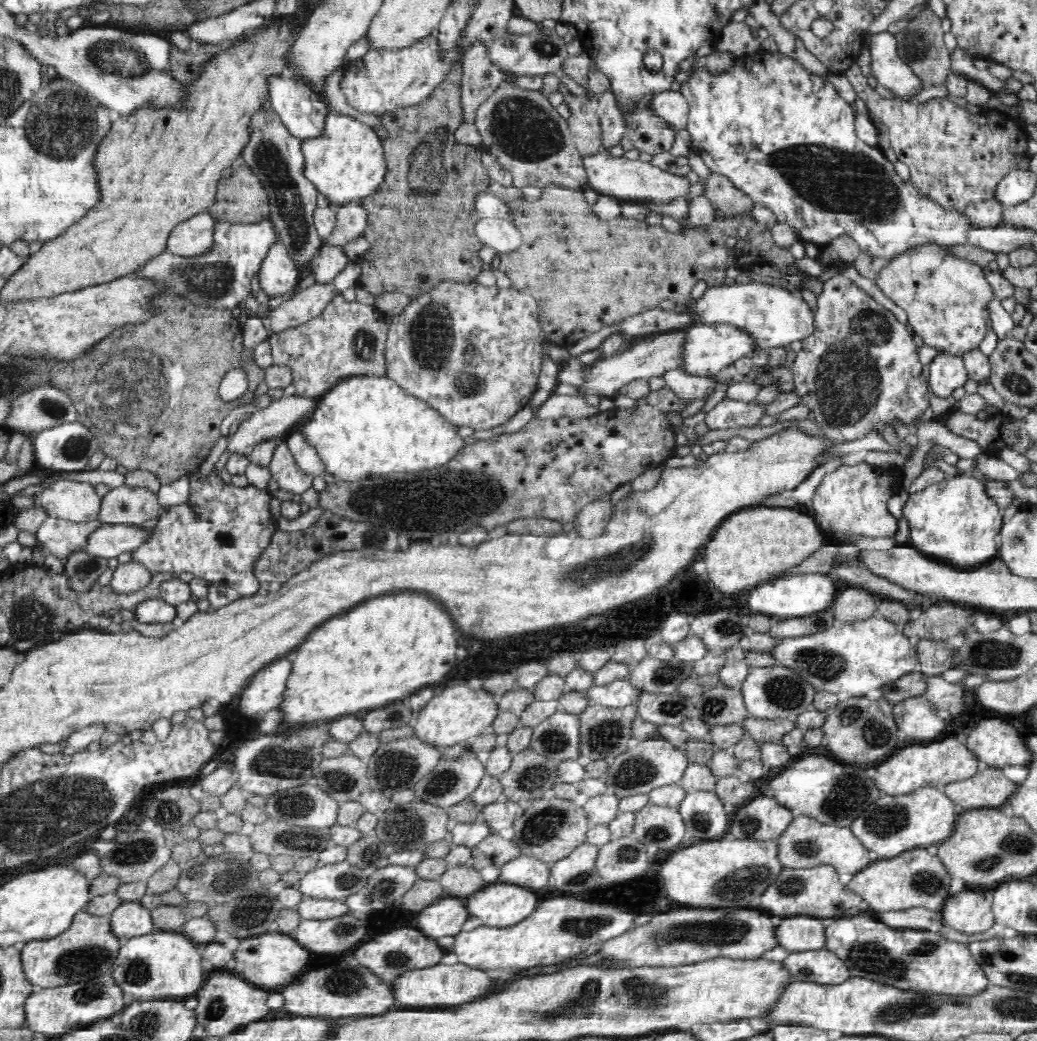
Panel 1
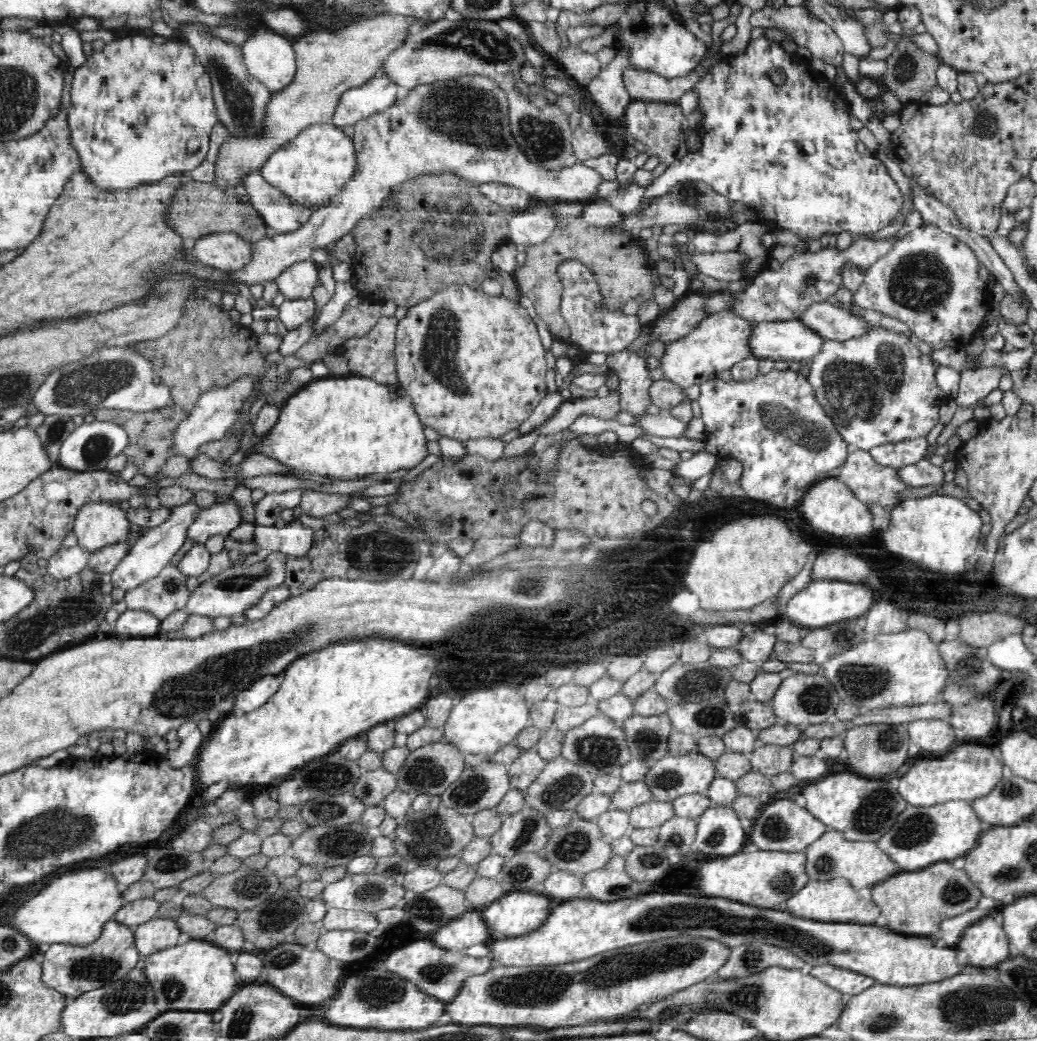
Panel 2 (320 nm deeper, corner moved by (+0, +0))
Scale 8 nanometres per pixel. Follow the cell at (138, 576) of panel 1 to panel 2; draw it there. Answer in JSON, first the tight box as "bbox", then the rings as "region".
{"bbox":[124,564,190,621],"region":[[[168,564],[140,586],[125,591],[124,600],[129,610],[147,610],[162,621],[172,612],[185,609],[190,598],[186,580],[188,577]]]}

